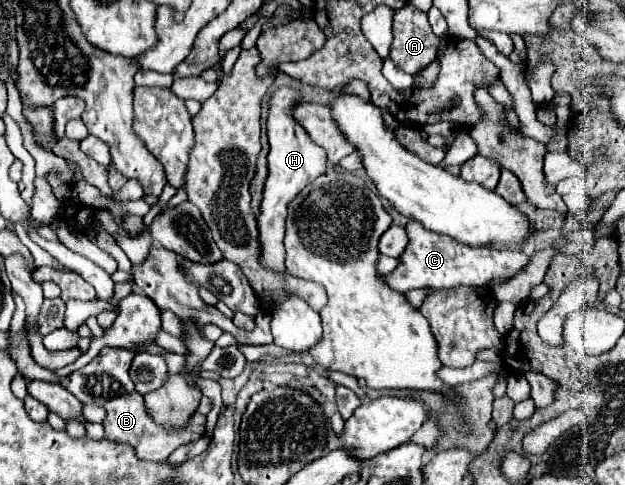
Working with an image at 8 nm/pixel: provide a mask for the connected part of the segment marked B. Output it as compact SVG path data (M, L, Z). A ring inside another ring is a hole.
M102 348L102 352L90 364L62 378L62 386L72 392L82 404L92 404L94 390L94 404L106 408L106 418L102 424L105 437L109 441L130 444L136 456L142 460L166 460L178 446L194 442L204 434L206 418L202 414L192 414L186 428L170 428L166 424L156 424L156 420L152 420L152 416L148 414L142 396L134 390L134 382L128 376L132 358L134 354L122 348Z

